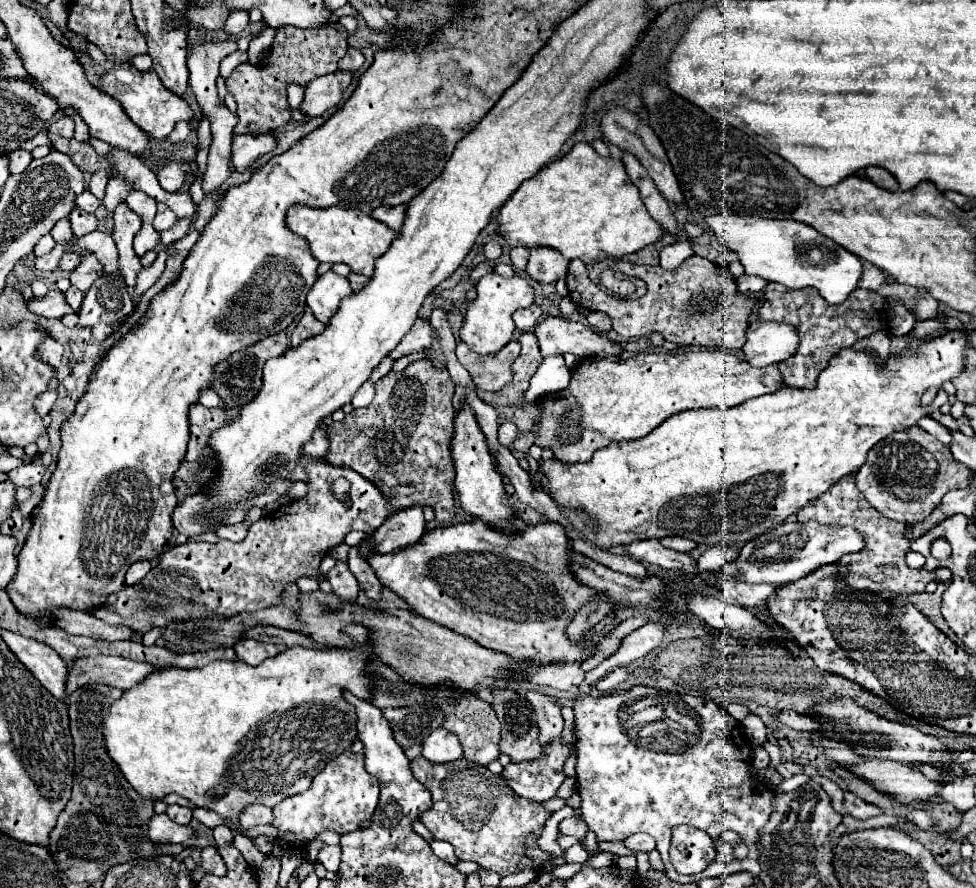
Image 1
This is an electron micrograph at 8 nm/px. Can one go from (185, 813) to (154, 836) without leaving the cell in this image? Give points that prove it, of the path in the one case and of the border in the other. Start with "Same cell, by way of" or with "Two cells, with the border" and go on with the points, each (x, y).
Two cells, with the border (165, 813), (167, 814), (167, 816), (169, 816), (171, 820), (173, 820), (173, 822), (176, 822), (181, 826), (189, 825)

